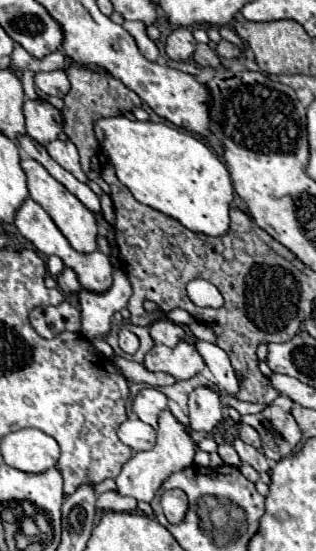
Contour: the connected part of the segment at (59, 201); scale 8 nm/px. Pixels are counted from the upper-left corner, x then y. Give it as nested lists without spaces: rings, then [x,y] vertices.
[[[21,159],[21,169],[27,175],[27,189],[29,189],[29,197],[33,201],[37,201],[47,213],[49,217],[55,221],[55,225],[59,227],[59,231],[67,237],[67,241],[71,243],[71,247],[79,253],[91,253],[97,249],[97,221],[95,215],[73,195],[69,193],[57,179],[53,179],[45,167],[41,167],[41,163],[37,163],[35,159]]]

